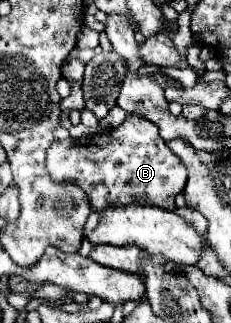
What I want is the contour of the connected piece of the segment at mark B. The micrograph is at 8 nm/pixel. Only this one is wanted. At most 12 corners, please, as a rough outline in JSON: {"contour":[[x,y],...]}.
{"contour":[[157,125],[51,143],[45,167],[91,207],[173,211],[185,165]]}

